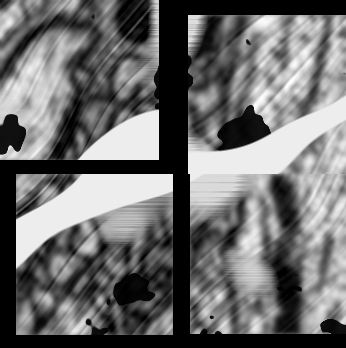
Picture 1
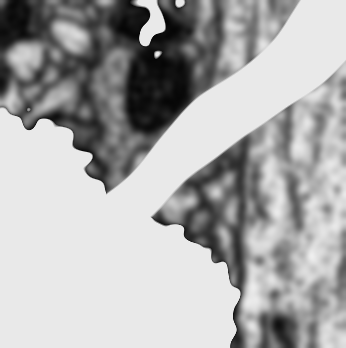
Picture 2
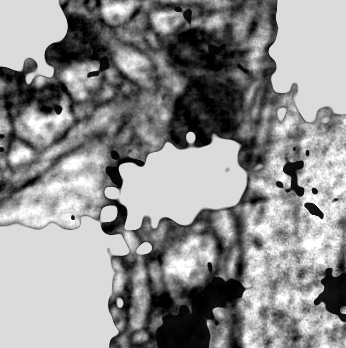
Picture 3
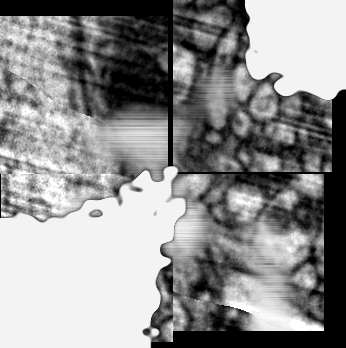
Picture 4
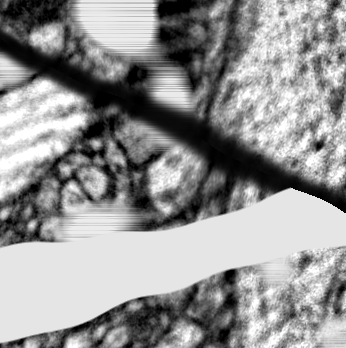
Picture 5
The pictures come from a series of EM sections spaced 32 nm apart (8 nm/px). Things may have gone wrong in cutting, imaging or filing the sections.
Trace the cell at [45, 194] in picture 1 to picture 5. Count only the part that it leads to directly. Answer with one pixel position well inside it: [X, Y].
[46, 197]

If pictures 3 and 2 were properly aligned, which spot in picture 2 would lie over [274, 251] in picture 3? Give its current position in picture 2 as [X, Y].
[274, 264]

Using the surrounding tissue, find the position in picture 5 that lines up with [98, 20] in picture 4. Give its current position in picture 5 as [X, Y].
[214, 1]

